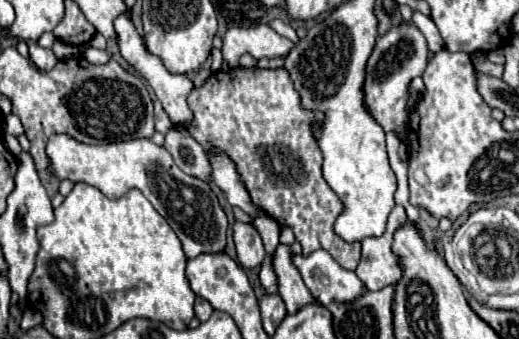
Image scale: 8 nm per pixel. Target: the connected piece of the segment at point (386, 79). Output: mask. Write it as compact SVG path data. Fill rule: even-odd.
M394 26L382 38L376 40L372 56L366 64L366 78L364 78L364 104L368 104L368 112L384 130L404 132L408 128L408 82L414 76L422 76L426 68L428 46L422 32L410 26Z

